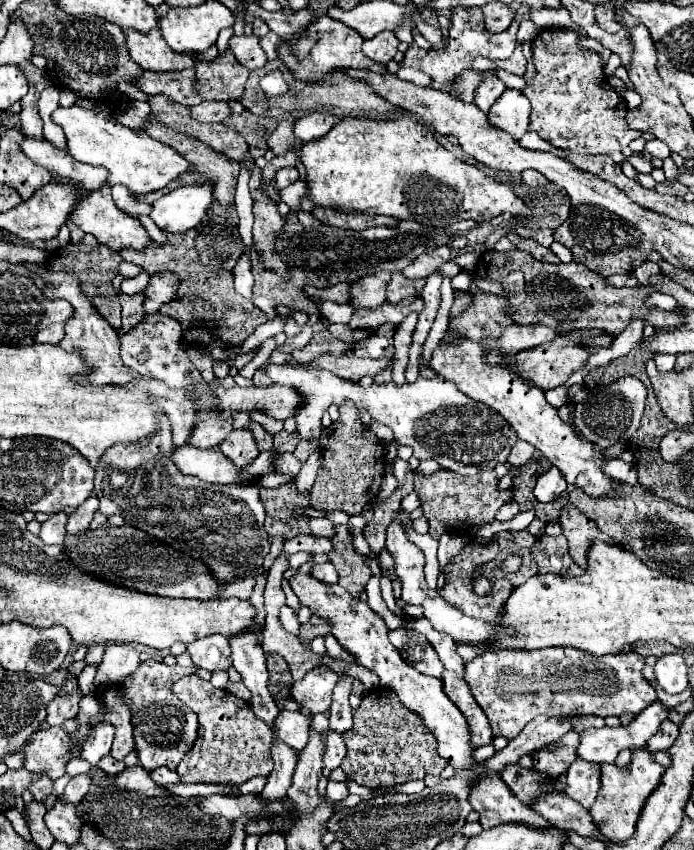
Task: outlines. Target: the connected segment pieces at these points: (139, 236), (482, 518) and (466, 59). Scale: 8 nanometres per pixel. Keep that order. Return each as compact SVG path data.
M106 188L106 192L92 192L88 200L82 200L82 204L78 204L78 208L72 212L70 220L78 228L82 228L84 232L92 234L102 246L108 246L114 252L120 252L124 248L132 248L132 250L144 252L152 244L152 238L146 232L146 228L140 224L140 220L132 218L132 216L126 216L124 212L120 212L114 206L112 196L110 196L110 188Z
M414 470L414 478L416 478L416 494L422 502L424 516L430 522L430 536L436 536L436 538L446 534L446 532L464 532L464 530L468 530L468 526L482 526L486 522L494 522L498 508L502 504L506 504L508 500L512 500L512 490L496 490L498 478L496 478L494 470L478 472L478 476L462 476L462 474L454 474L454 472L448 472L448 470L424 476L424 474L418 474Z
M454 8L454 16L450 18L450 42L444 46L444 52L424 52L416 44L410 44L410 48L404 54L402 64L404 66L414 66L414 68L426 72L432 78L432 86L436 90L448 92L452 82L462 74L462 70L470 68L472 62L478 56L490 58L490 60L508 58L514 52L516 32L518 32L518 20L512 20L508 30L494 34L494 32L488 32L484 28L484 18L482 18L482 10L480 8L472 8L472 10Z

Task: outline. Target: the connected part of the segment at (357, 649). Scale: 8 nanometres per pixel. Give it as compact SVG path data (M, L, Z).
M304 574L292 576L290 586L292 586L294 594L300 598L300 602L312 610L312 614L318 614L332 622L332 626L334 626L332 634L352 656L356 656L358 664L374 670L378 674L382 686L394 690L408 710L422 716L424 724L430 726L430 732L434 732L434 736L438 740L438 754L448 764L452 764L456 768L456 772L472 768L476 764L472 760L474 748L470 746L470 740L468 740L468 724L466 724L462 712L444 694L442 680L430 678L426 674L418 674L418 670L410 668L402 660L398 650L388 642L388 628L386 628L384 620L366 602L352 598L338 584L328 586L328 584L314 580L312 576L304 576Z

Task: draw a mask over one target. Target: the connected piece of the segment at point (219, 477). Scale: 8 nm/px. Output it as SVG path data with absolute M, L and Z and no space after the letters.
M180 446L174 452L174 464L184 474L198 476L204 482L210 484L252 484L258 478L246 478L242 480L242 468L232 464L218 448L194 448L194 446Z

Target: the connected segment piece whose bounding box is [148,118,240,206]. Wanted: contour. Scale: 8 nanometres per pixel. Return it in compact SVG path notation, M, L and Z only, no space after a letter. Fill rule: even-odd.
M150 118L150 124L148 124L148 134L154 138L154 140L160 140L164 144L170 144L172 148L176 148L180 152L182 158L186 158L188 162L194 164L194 172L186 172L182 174L178 180L174 180L174 184L170 188L178 188L178 186L184 186L184 184L204 184L206 180L212 180L214 182L214 200L224 204L224 206L230 206L234 204L234 194L236 194L236 180L238 180L238 174L240 174L240 164L232 162L230 158L214 152L212 148L204 146L202 142L198 142L196 138L192 136L186 136L182 132L176 132L176 130L170 130L166 126L162 126L160 122L156 122L154 118Z

